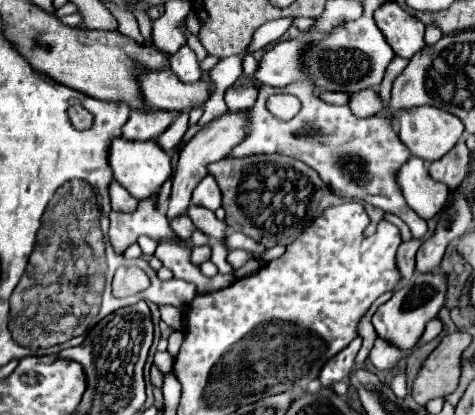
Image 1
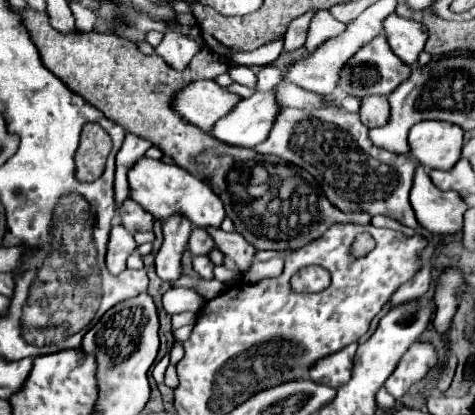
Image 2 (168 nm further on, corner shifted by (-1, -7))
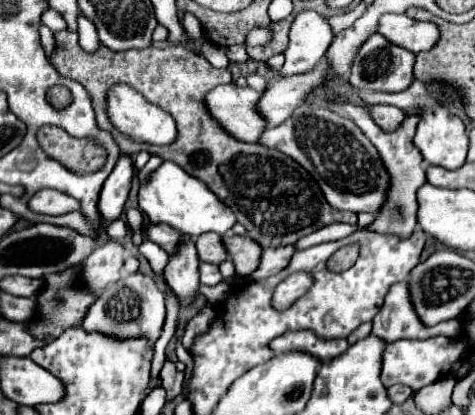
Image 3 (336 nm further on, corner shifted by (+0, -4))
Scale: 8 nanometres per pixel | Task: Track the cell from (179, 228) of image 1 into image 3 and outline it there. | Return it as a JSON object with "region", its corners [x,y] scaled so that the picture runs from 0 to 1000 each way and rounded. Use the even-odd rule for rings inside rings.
{"region":[[[436,559],[427,569],[415,573],[411,583],[415,593],[415,612],[423,631],[444,631],[444,636],[465,636],[478,627],[478,602],[465,583],[465,569],[457,569],[453,559]]]}

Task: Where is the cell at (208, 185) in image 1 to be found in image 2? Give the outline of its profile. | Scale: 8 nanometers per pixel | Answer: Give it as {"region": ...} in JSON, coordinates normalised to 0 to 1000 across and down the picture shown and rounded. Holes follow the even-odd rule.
{"region":[[[299,378],[274,402],[269,446],[274,446],[274,475],[295,499],[303,499],[312,513],[320,513],[341,533],[349,533],[366,513],[379,513],[392,518],[417,547],[463,547],[472,528],[467,484],[451,470],[451,460],[429,436],[392,417],[383,402],[366,393],[354,398],[316,378]]]}

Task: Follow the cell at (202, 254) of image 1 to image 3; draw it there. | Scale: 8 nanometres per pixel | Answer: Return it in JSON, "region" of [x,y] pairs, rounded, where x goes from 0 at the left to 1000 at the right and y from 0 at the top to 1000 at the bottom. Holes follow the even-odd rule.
{"region":[[[423,631],[419,651],[423,651],[423,684],[453,689],[453,684],[461,684],[461,680],[469,675],[469,665],[465,665],[465,655],[461,655],[461,641],[453,641],[453,636]]]}

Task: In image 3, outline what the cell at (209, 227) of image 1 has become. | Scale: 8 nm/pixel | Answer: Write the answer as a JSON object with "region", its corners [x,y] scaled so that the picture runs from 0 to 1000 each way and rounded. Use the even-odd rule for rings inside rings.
{"region":[[[474,569],[469,588],[495,636],[499,665],[520,670],[541,651],[554,598],[537,578],[528,578],[524,569]]]}

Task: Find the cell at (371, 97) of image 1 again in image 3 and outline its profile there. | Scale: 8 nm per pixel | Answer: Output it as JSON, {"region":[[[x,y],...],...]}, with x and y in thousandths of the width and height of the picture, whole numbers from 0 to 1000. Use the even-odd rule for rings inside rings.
{"region":[[[811,251],[781,255],[777,270],[781,270],[781,284],[789,289],[789,299],[802,304],[811,318],[832,318],[857,280],[848,265],[832,260],[832,255],[811,255]]]}

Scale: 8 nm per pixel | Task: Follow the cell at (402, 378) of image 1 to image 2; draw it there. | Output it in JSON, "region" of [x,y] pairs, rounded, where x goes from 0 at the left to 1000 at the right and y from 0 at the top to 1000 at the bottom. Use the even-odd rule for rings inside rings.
{"region":[[[872,827],[872,836],[855,846],[829,899],[817,908],[813,937],[821,942],[821,952],[829,952],[829,961],[846,961],[867,923],[884,918],[918,875],[918,846],[905,827]]]}

